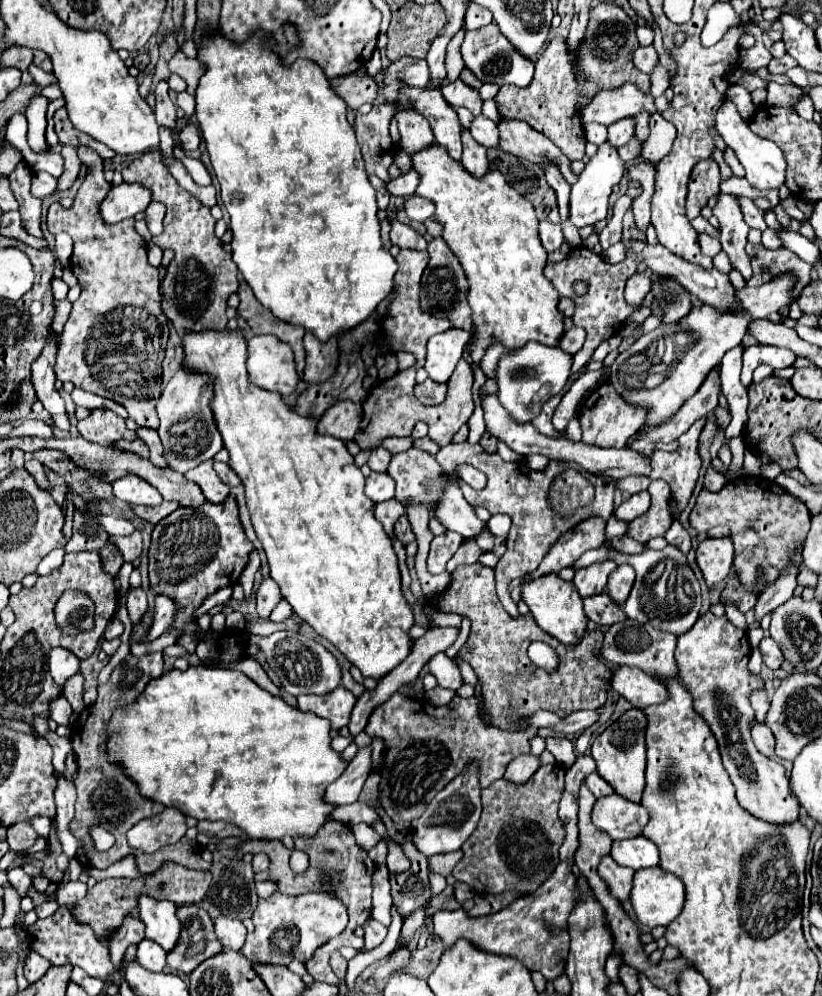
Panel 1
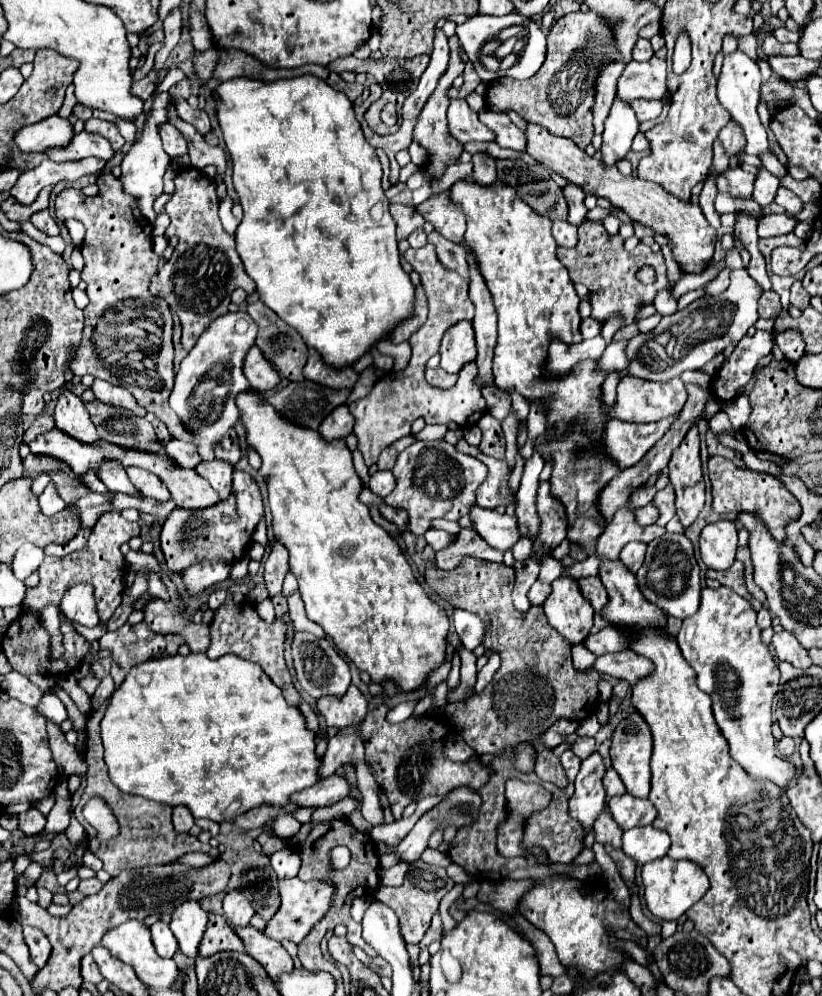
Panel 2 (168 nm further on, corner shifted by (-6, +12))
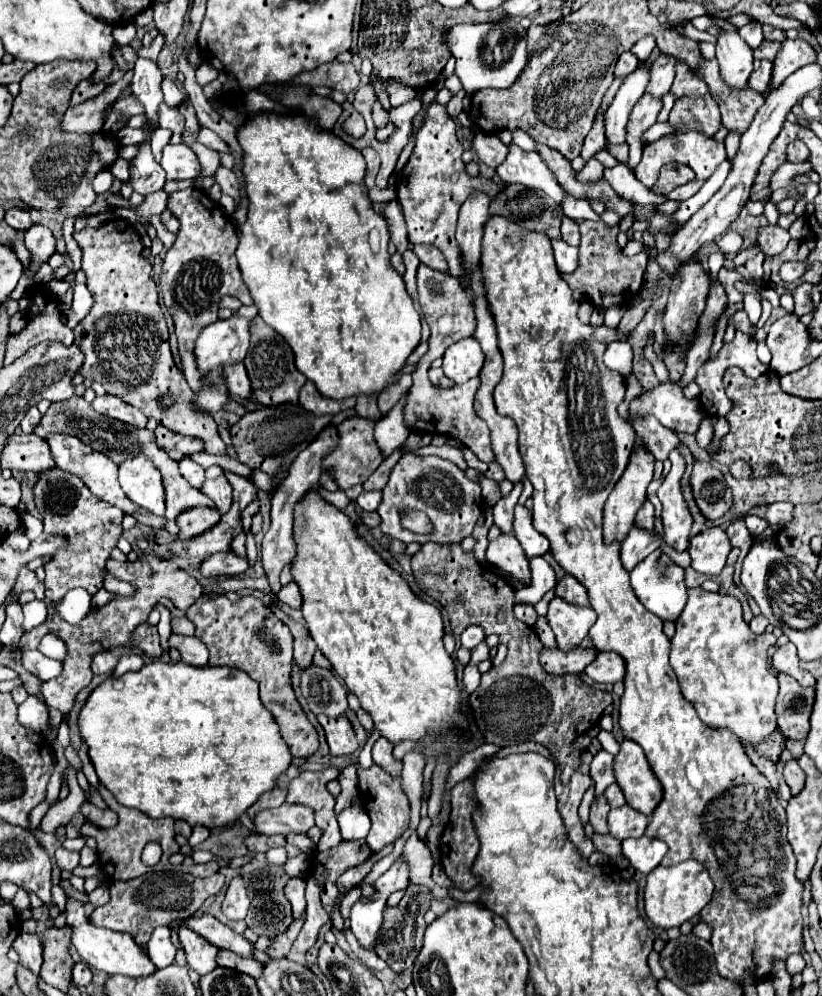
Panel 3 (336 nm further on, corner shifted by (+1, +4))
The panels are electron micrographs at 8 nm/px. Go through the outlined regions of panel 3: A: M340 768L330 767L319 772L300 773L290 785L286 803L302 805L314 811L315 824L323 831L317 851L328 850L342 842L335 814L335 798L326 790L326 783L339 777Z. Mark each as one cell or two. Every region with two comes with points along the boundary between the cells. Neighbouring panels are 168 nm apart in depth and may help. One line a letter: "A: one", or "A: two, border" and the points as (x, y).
A: one

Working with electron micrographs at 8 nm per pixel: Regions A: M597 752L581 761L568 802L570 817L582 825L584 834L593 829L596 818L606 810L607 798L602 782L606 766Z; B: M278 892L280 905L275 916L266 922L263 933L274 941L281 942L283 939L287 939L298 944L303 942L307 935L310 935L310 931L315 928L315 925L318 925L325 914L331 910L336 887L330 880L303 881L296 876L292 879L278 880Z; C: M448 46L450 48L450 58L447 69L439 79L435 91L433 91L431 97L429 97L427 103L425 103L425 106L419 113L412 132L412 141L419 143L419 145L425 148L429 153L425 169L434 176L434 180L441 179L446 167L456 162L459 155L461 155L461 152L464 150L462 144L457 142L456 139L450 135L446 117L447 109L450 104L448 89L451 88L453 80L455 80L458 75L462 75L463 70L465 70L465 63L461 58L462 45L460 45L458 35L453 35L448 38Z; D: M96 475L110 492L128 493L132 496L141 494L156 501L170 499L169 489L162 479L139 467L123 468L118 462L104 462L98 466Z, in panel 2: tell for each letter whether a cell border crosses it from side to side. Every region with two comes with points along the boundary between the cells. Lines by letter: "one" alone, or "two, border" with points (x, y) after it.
A: one
B: one
C: one
D: two, border (126, 468), (125, 472), (130, 483), (140, 493)

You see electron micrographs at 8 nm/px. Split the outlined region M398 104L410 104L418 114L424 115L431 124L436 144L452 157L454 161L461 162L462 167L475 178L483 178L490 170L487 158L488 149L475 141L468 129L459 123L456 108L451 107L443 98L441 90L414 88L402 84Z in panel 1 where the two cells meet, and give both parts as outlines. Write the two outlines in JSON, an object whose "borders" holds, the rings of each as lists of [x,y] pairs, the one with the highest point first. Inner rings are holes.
{"borders":[[[[402,84],[398,104],[410,104],[431,124],[436,144],[460,162],[462,157],[462,131],[456,108],[443,98],[441,90],[414,88]]],[[[468,129],[462,131],[462,167],[475,178],[483,178],[490,170],[488,149],[475,141]]]]}

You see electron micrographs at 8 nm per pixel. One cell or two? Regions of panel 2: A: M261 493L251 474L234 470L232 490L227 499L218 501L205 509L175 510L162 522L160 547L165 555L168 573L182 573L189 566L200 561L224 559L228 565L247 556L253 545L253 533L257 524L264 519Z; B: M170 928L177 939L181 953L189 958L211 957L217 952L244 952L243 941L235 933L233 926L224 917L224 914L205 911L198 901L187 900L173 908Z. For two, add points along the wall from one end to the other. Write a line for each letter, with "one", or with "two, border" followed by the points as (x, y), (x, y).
A: one
B: two, border (208, 912), (204, 932), (197, 948), (198, 957)

